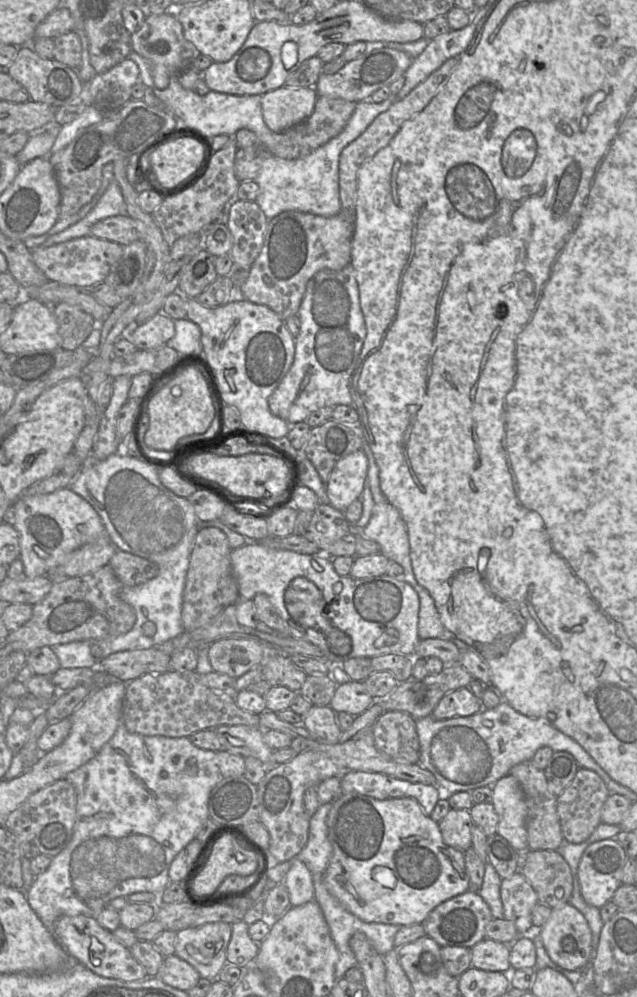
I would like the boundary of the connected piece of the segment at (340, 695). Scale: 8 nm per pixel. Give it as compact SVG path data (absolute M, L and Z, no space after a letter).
M349 681L338 684L330 707L337 713L346 711L353 716L362 714L375 699L367 691L363 681Z

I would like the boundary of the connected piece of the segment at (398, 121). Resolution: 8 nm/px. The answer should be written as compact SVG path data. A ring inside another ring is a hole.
M453 57L445 61L437 70L414 87L404 98L393 102L386 111L380 113L360 136L341 151L338 160L338 186L341 210L338 214L342 214L352 224L352 234L355 220L357 172L359 168L390 142L404 122L421 112L429 104L432 98L444 86L450 73L457 64L458 57Z

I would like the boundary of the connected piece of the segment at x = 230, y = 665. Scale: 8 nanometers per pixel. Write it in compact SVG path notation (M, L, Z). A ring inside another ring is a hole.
M225 638L209 645L208 658L215 672L239 678L255 666L261 665L267 651L247 639Z

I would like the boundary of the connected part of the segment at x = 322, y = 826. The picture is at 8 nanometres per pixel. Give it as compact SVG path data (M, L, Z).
M334 801L320 804L311 816L309 823L308 841L296 856L312 874L324 874L332 855L327 830L327 816Z

